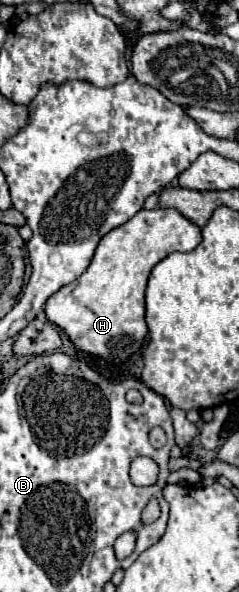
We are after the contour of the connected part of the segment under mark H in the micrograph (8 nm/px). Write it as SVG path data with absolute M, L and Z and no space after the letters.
M141 209L131 217L127 223L109 231L97 245L95 257L87 271L75 279L73 283L61 287L55 295L51 295L45 303L45 317L65 331L69 341L75 345L77 351L101 357L105 361L115 361L109 365L121 365L131 355L141 351L145 337L147 337L147 323L145 323L145 287L151 269L175 251L191 251L201 243L201 229L185 219L177 209Z

